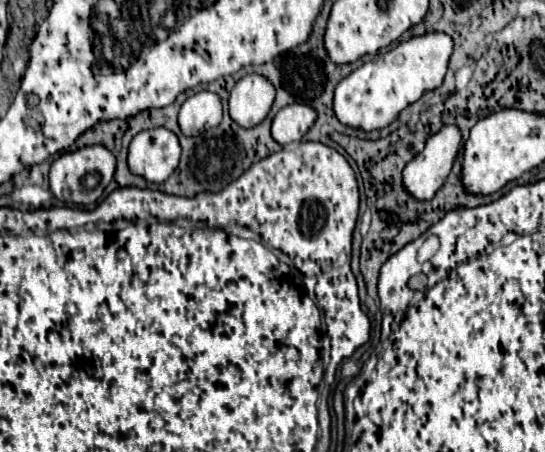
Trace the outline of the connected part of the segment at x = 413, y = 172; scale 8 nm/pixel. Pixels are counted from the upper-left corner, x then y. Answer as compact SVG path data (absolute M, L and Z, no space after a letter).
M442 125L426 147L404 167L404 185L416 199L432 199L460 155L462 135L456 125Z

